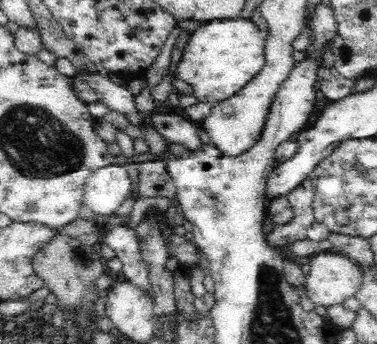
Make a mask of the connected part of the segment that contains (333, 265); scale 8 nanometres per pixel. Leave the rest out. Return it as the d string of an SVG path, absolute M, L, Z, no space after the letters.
M318 251L308 262L310 271L304 284L309 299L317 307L341 305L361 287L361 266L343 254Z

